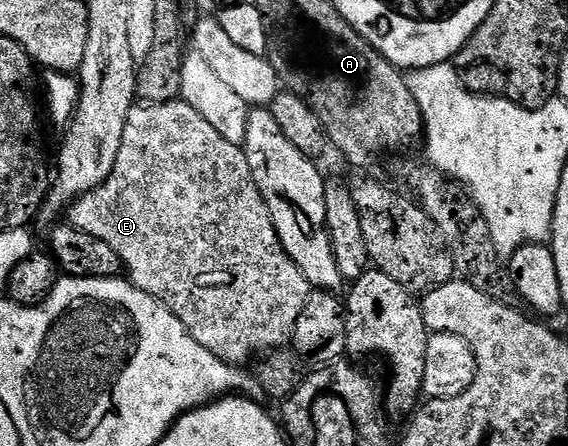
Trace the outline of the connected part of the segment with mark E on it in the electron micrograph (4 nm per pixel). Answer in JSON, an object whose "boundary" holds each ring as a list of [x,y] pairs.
{"boundary":[[[176,100],[174,102],[156,102],[154,104],[139,104],[131,109],[125,120],[125,132],[121,136],[121,152],[117,152],[117,164],[113,164],[113,172],[97,188],[93,188],[85,196],[81,196],[69,210],[70,225],[81,232],[89,232],[97,240],[105,240],[117,256],[121,256],[125,267],[126,277],[132,286],[141,292],[153,296],[201,344],[201,348],[209,348],[213,356],[230,366],[246,367],[251,357],[262,356],[276,348],[283,348],[291,342],[291,337],[297,324],[297,316],[301,316],[301,308],[305,308],[305,300],[309,300],[313,287],[305,280],[301,268],[293,264],[293,260],[283,251],[283,245],[279,243],[277,228],[273,228],[273,220],[269,216],[269,208],[263,199],[263,193],[257,188],[253,180],[253,172],[249,172],[249,160],[240,147],[229,144],[197,108],[193,108],[188,102]]]}

